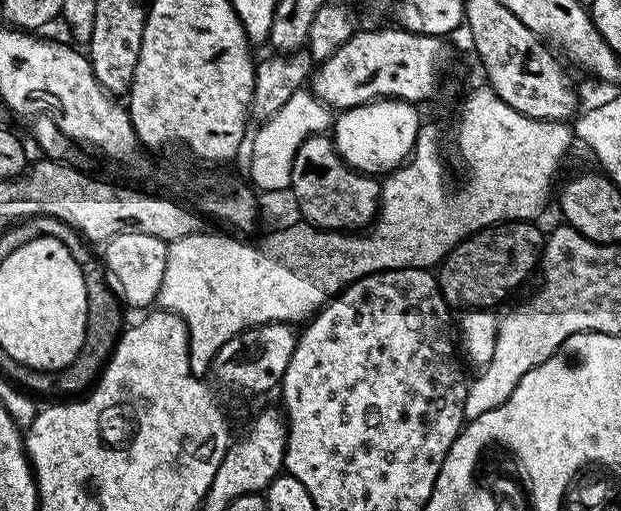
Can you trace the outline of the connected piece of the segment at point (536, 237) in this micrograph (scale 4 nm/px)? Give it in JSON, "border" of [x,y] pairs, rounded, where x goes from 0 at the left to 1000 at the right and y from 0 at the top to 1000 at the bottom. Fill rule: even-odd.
{"border":[[[810,431],[807,438],[776,446],[742,470],[702,524],[705,566],[715,591],[731,607],[800,605],[800,595],[818,585],[858,532],[862,538],[863,526],[873,515],[879,462],[865,446],[866,442],[865,436],[850,431]]]}

